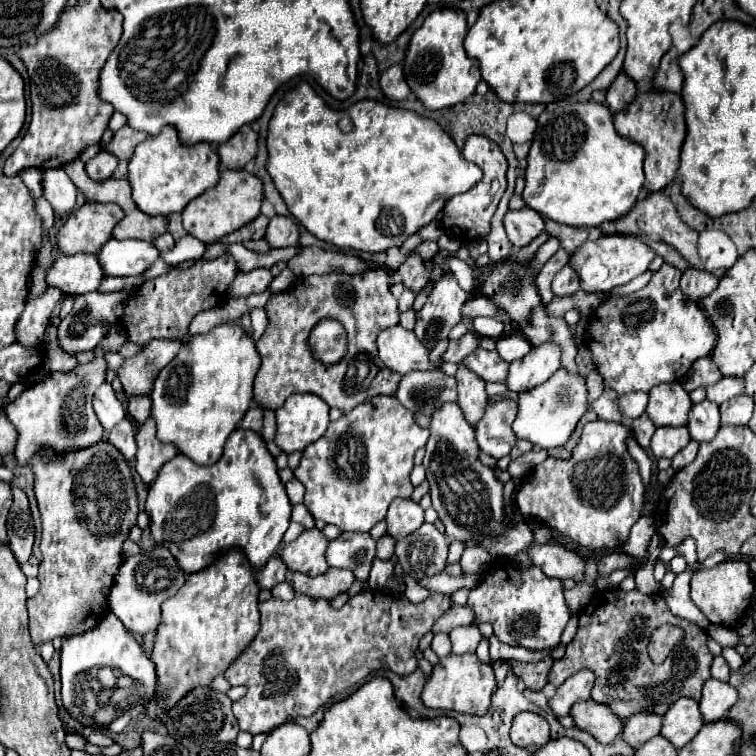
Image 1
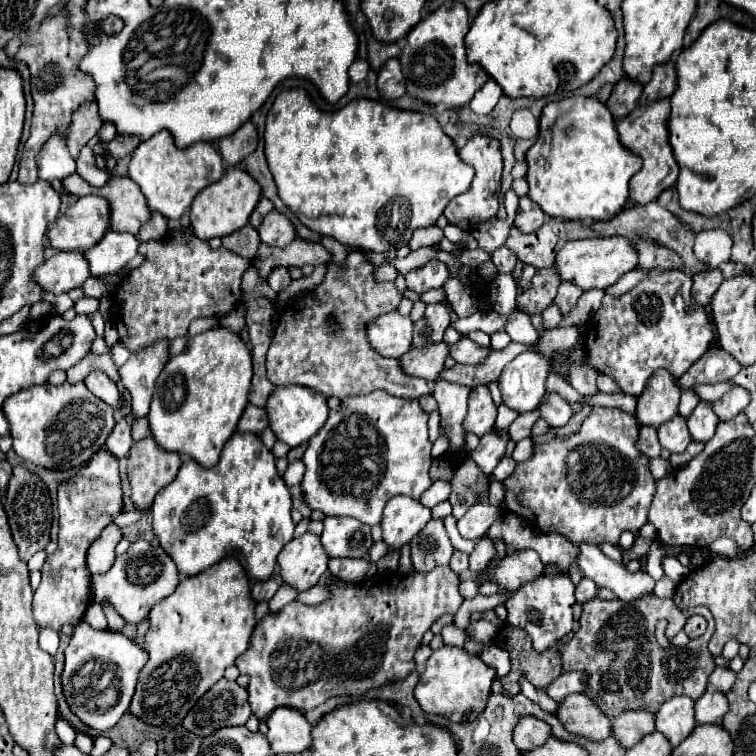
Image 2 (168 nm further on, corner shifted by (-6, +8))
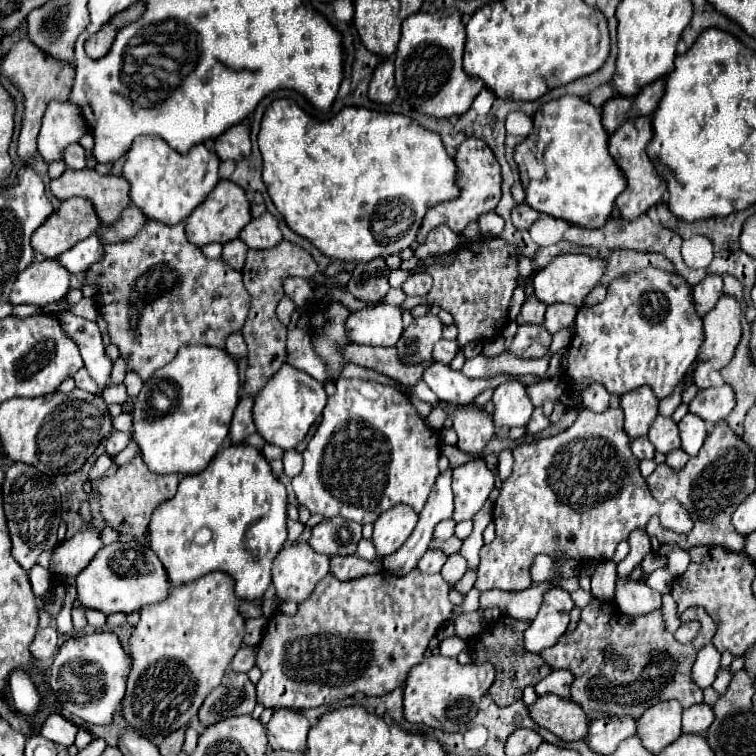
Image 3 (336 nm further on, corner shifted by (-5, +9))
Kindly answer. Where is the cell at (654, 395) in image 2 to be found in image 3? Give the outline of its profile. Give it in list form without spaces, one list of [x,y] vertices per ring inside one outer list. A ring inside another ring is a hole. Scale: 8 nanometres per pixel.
[[[641,385],[633,389],[633,393],[625,393],[625,397],[621,397],[621,409],[625,411],[625,433],[631,439],[643,437],[657,417],[657,407],[659,399],[649,385]]]

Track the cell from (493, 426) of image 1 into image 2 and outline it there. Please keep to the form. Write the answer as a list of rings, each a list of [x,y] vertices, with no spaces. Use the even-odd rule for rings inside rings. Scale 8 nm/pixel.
[[[492,430],[488,434],[482,436],[480,446],[472,452],[472,458],[476,460],[476,464],[488,474],[492,476],[492,470],[496,468],[496,464],[506,456],[506,444],[510,434],[506,430]]]

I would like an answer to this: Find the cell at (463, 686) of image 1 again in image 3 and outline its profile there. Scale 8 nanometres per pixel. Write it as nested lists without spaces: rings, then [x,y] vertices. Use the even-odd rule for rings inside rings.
[[[431,655],[409,671],[403,689],[403,717],[411,723],[423,723],[433,729],[447,733],[467,731],[469,723],[475,719],[481,697],[489,691],[493,683],[491,665],[461,665],[457,657]]]

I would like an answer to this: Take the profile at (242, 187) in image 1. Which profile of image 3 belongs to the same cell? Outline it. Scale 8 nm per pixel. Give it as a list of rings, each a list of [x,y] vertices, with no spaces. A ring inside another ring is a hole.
[[[219,181],[215,185],[215,189],[209,193],[209,197],[191,213],[191,217],[187,219],[187,239],[197,245],[203,247],[207,243],[227,243],[231,239],[237,239],[241,229],[251,221],[251,213],[249,213],[249,201],[245,191],[235,185],[233,181]]]

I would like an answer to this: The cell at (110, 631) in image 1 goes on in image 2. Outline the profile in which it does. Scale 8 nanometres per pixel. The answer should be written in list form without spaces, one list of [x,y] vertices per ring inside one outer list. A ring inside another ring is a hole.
[[[80,622],[74,626],[72,638],[68,648],[64,650],[66,656],[66,668],[62,672],[62,688],[66,702],[70,710],[90,728],[96,730],[110,730],[130,708],[138,674],[146,662],[146,650],[138,646],[134,640],[124,636],[122,632],[112,632],[112,630],[94,630],[90,624]],[[110,666],[114,668],[114,678],[106,692],[98,692],[98,680],[102,672]]]

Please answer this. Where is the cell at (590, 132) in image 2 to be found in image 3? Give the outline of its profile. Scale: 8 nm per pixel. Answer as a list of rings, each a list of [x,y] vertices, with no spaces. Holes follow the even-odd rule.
[[[565,95],[543,103],[533,115],[533,131],[539,137],[539,155],[547,163],[543,179],[533,181],[527,177],[523,155],[533,145],[527,137],[515,147],[515,163],[519,165],[521,183],[525,187],[525,203],[535,211],[563,219],[571,225],[597,229],[609,219],[615,199],[625,189],[625,179],[611,155],[607,153],[607,131],[601,125],[601,111],[581,97]]]

